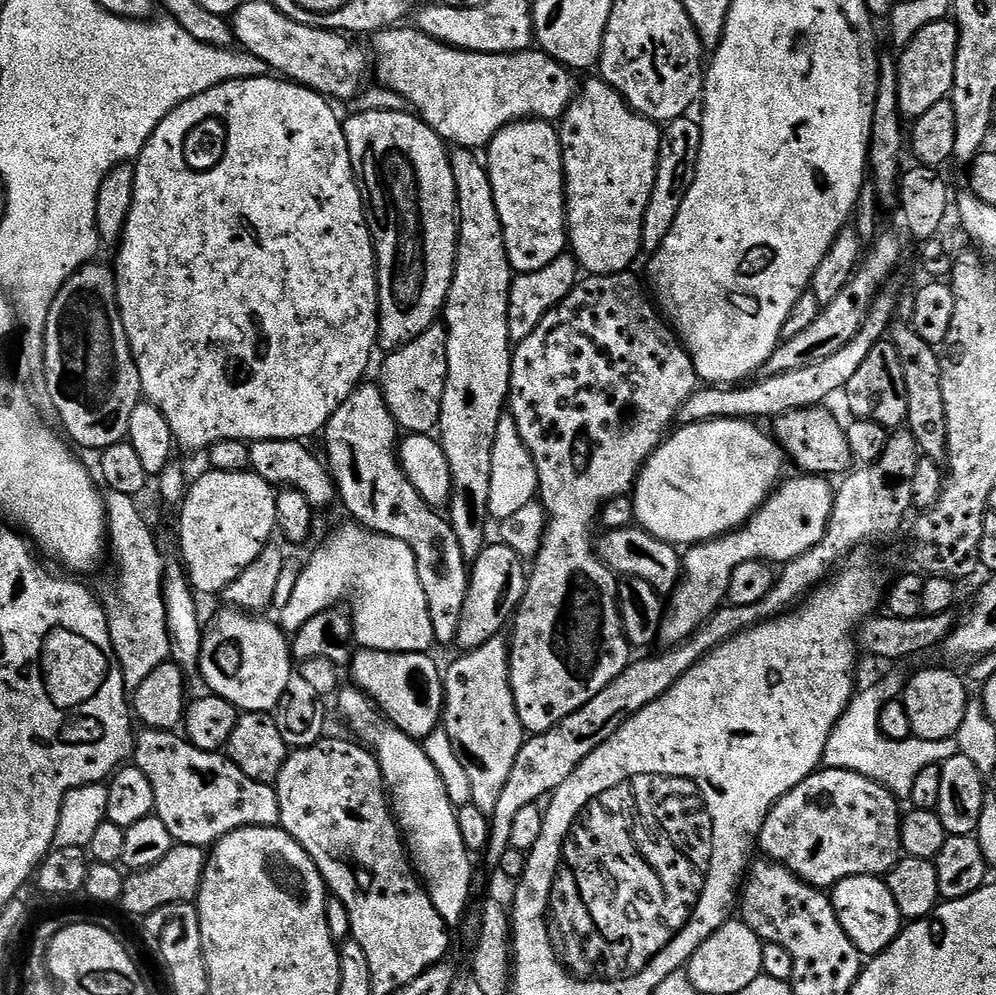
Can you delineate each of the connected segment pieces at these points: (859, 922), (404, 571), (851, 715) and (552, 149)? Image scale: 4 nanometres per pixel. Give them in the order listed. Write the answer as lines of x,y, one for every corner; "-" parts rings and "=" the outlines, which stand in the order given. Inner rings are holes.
855,876
838,882
830,890
834,914
838,914
838,922
842,922
842,930
846,932
846,938
854,942
854,946
860,951
861,957
871,958
878,953
886,951
896,940
902,927
902,917
898,910
898,902
894,902
894,896
890,894
887,883
879,876
=
347,522
312,557
308,560
308,565
301,570
296,576
296,581
292,584
292,589
288,592
288,597
279,605
280,617
278,623
285,633
295,634
299,628
306,626
306,622
310,622
310,618
314,618
318,614
322,614
328,608
335,608
347,596
352,596
352,608
350,607
350,615
352,617
352,635
355,643
360,648
373,648
374,650
382,650
383,652
428,652
433,647
436,635
434,634
434,626
430,626
430,610
426,606
426,593
422,591
422,582
418,582
418,570
416,569
416,559
410,550
410,546
406,542
402,542
398,538
390,538
382,536
375,532
368,531
367,528
355,523
=
888,672
881,680
873,682
853,695
847,710
838,718
830,738
826,742
826,750
822,761
823,767
850,770
854,774
862,774
874,782
878,782
886,790
890,790
898,798
911,797
914,782
918,774
926,770
926,766
943,764
945,760
958,755
960,747
953,738
950,740
891,740
882,734
880,729
880,711
886,702
901,699
904,687
908,684
909,673
=
515,120
494,134
486,155
494,206
498,206
513,273
550,266
569,247
568,218
564,211
564,159
557,125
547,120

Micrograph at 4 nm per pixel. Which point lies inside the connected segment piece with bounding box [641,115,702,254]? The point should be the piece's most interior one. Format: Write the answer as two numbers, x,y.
680,139

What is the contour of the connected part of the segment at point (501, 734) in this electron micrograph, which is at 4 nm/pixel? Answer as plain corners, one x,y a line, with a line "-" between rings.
503,635
495,636
472,652
457,655
457,660
442,672
442,730
450,738
454,754
458,754
458,762
462,762
466,769
466,778
470,778
472,803
487,813
491,813
493,804
502,795
502,786
506,786
506,778
510,778
510,770
514,770
514,762
526,739
512,697
509,647
509,641

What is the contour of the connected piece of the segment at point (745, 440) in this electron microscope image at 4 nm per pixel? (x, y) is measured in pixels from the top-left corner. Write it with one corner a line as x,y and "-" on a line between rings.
707,420
677,427
654,449
636,478
630,496
635,523
654,538
673,546
700,544
747,524
781,483
780,471
786,465
780,445
760,427
759,423
750,420

